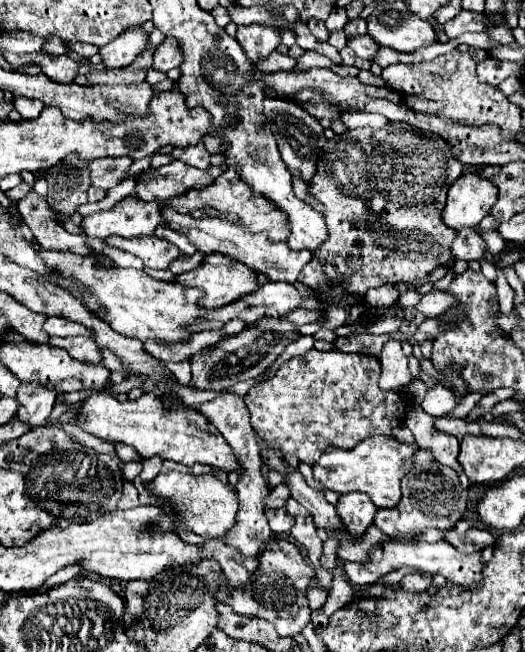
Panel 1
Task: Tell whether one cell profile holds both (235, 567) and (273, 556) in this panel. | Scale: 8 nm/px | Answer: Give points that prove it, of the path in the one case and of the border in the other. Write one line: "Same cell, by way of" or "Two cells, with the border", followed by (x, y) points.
Two cells, with the border (227, 584), (234, 589), (245, 589), (253, 572), (258, 568), (258, 559)

